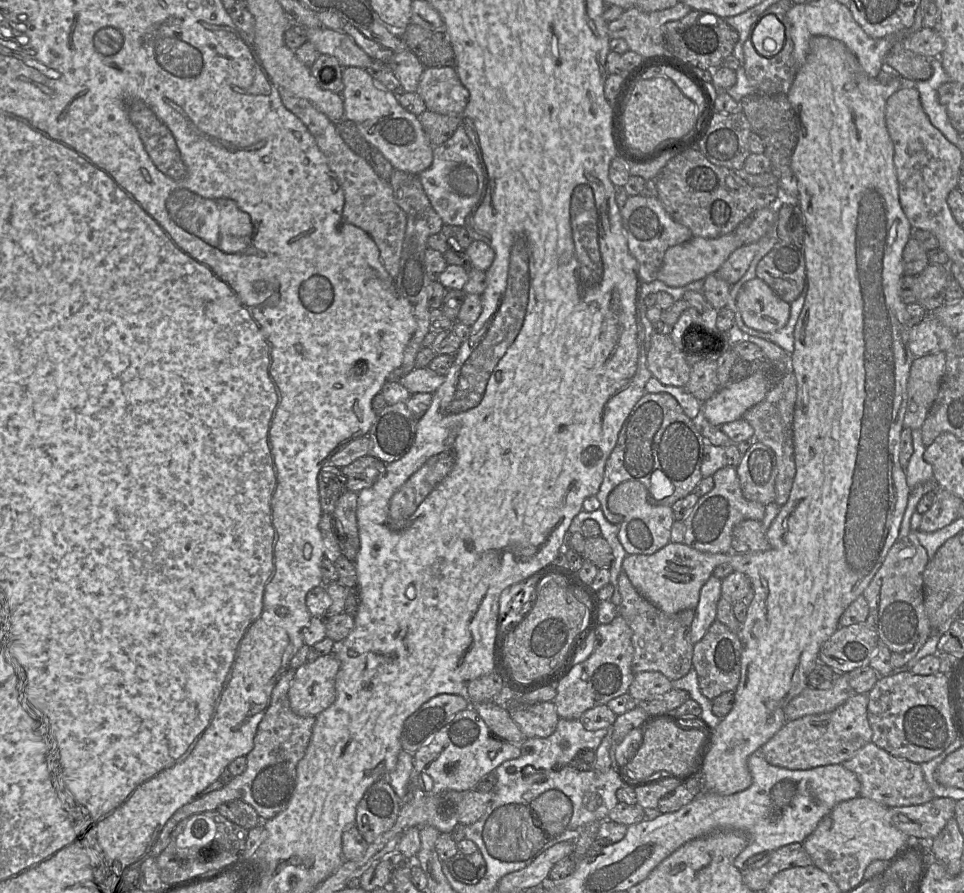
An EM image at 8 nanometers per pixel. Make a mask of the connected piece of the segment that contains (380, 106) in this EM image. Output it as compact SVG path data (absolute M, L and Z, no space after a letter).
M347 67L343 70L344 118L352 121L366 142L379 151L396 170L418 175L430 167L433 149L422 129L419 118L405 110L397 96L381 87L362 68Z

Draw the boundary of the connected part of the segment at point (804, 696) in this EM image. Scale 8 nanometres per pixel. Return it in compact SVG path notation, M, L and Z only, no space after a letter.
M848 673L840 674L836 683L828 689L807 686L786 705L786 721L831 712L856 694L848 682Z

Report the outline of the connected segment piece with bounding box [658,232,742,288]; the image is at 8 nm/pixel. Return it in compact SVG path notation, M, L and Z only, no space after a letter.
M735 232L714 239L694 236L688 242L670 247L666 251L658 279L667 286L676 288L705 279L708 275L717 273L729 256L741 246L742 241Z

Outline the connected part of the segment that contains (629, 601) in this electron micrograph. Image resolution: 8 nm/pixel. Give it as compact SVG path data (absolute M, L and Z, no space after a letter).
M623 570L618 576L618 588L621 595L618 611L632 631L634 655L631 669L633 673L657 671L671 681L685 676L693 667L691 625L695 617L695 610L684 610L677 614L663 612L635 589Z

